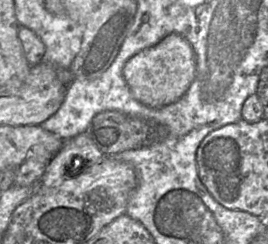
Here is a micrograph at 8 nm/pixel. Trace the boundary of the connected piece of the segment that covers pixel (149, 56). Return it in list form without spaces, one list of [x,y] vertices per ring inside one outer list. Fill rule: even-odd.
[[[169,34],[158,44],[131,57],[123,68],[123,76],[134,98],[142,104],[152,108],[172,104],[187,92],[196,77],[193,48],[180,34]]]

